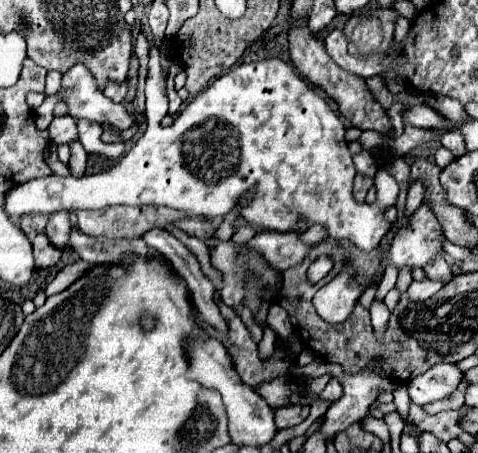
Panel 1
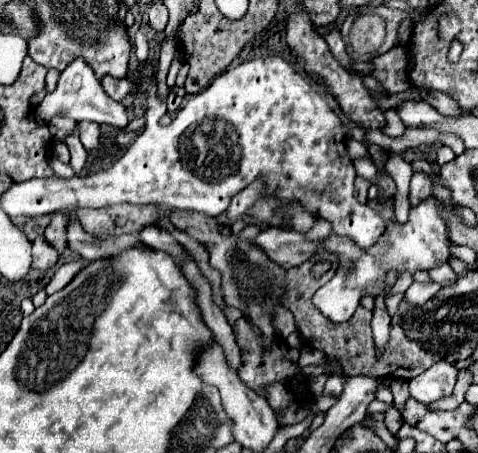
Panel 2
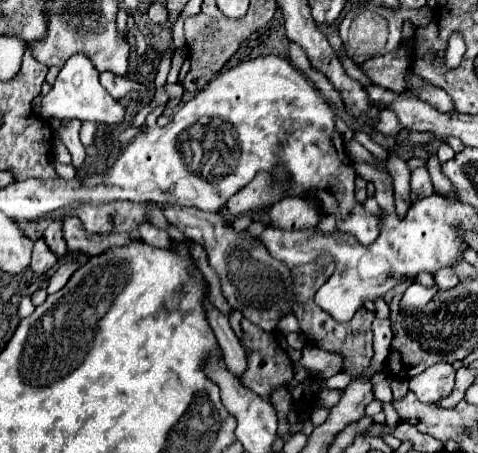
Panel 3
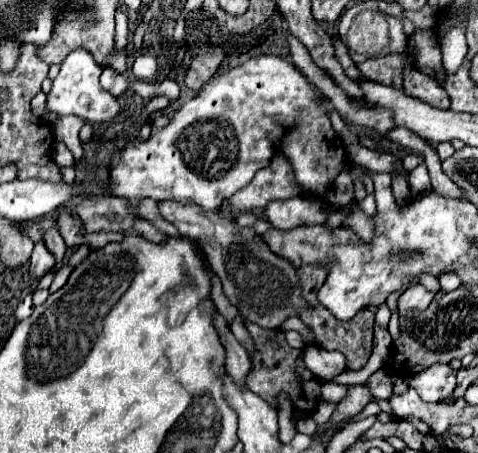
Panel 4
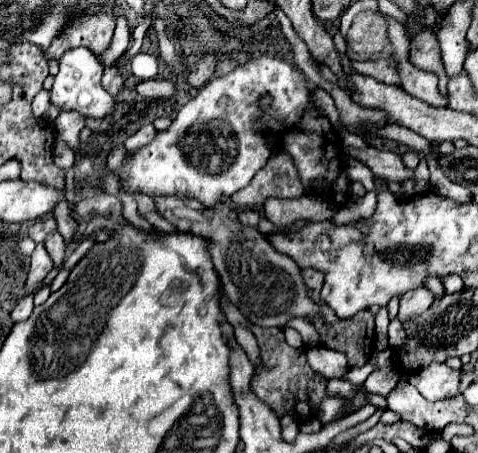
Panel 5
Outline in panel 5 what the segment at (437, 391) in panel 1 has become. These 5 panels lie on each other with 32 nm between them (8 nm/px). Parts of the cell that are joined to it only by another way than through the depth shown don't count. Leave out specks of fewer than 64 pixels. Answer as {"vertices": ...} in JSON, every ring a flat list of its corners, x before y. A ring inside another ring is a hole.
{"vertices":[[430,364,428,368,414,372,408,382,416,386,426,400,436,402,458,394,460,370,452,370,446,364]]}

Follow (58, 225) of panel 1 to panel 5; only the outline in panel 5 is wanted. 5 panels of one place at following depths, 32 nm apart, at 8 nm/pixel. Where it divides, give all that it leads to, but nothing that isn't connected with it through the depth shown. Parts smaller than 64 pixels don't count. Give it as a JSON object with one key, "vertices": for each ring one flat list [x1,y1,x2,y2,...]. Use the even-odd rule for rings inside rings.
{"vertices":[[52,232,52,234,46,238,44,246,46,246,46,250,48,250,48,254,50,254,50,258,52,258,54,266,56,266,56,268,60,268,60,266,62,266,62,262,64,262,64,252,66,252,64,238,62,238,58,232]]}

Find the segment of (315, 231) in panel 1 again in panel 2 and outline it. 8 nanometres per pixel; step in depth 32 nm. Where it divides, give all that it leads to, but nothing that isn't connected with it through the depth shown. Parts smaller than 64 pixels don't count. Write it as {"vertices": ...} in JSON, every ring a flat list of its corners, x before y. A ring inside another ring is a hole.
{"vertices":[[316,221,314,226,306,233,306,239,314,241,327,238,331,234,331,230,331,224,328,221]]}

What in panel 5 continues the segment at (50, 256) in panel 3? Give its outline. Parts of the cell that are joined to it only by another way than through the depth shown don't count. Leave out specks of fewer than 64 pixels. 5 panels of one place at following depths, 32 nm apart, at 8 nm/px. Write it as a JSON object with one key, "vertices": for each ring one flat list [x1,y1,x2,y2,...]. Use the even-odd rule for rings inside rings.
{"vertices":[[38,244,30,258,32,258,32,264,30,264,30,270,26,276,26,294,34,294,42,286,48,272,52,270,52,260,48,258,44,244]]}

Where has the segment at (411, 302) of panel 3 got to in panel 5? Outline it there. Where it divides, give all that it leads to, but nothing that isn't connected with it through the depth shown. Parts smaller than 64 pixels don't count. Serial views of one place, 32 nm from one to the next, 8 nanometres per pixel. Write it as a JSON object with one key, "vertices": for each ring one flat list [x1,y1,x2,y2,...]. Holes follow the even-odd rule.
{"vertices":[[418,288,412,290,408,294,404,294,400,298,400,312,398,312,398,320,402,324,408,324,408,320,412,320,414,316,420,316,420,312,426,312,426,308,434,302,432,292,428,292,426,288]]}

